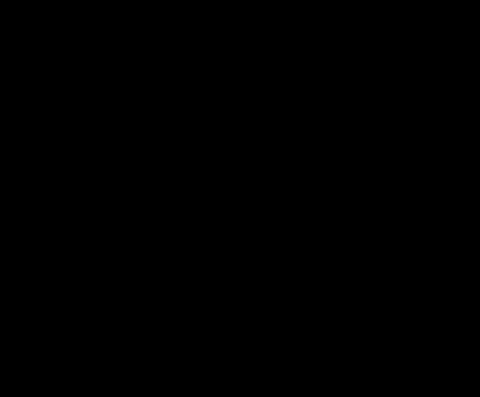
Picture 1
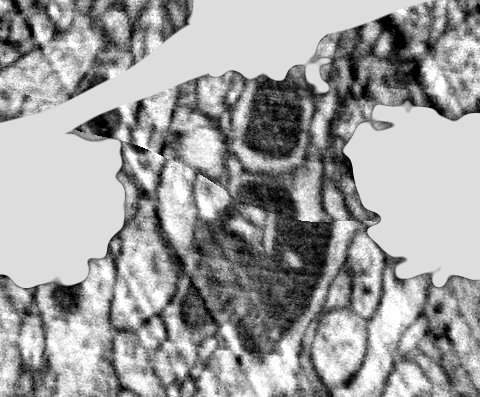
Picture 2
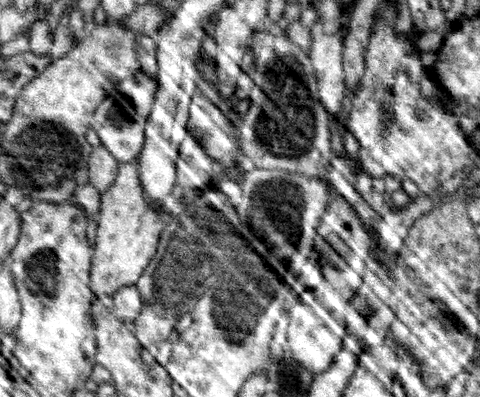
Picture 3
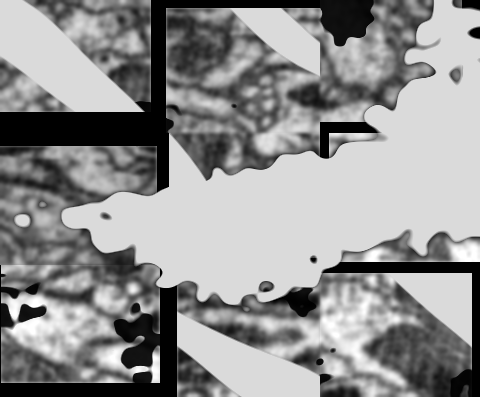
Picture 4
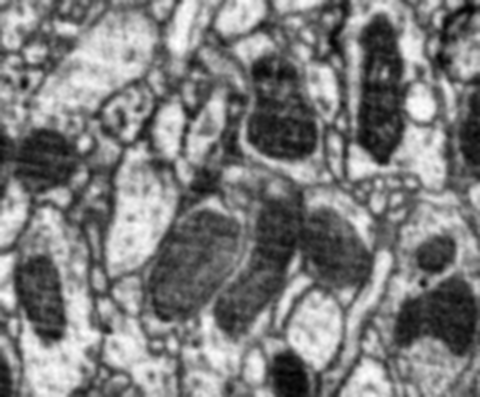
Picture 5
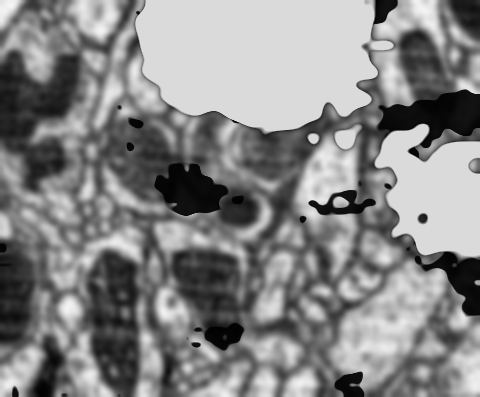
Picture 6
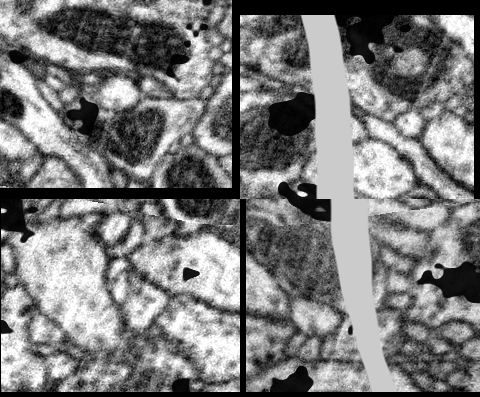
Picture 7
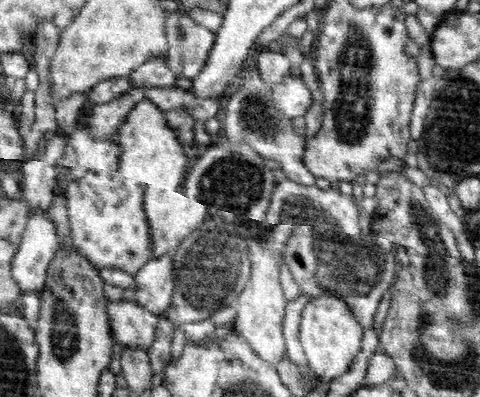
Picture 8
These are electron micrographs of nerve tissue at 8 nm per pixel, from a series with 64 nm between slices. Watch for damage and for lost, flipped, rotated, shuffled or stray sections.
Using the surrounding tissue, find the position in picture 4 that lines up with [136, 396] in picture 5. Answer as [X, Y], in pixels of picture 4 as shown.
[4, 83]

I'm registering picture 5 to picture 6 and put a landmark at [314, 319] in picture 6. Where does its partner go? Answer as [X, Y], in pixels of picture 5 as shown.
[178, 71]

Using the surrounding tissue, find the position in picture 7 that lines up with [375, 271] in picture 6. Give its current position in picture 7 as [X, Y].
[129, 299]

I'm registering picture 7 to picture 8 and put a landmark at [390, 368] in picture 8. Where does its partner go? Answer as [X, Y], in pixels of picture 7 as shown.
[417, 119]

